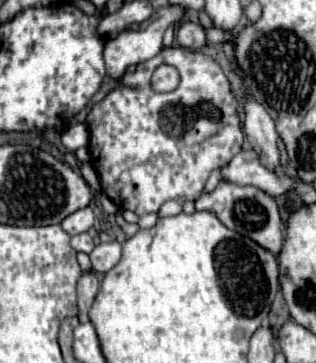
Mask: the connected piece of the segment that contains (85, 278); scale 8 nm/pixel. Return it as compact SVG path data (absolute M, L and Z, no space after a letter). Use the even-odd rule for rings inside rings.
M84 273L78 281L78 317L80 317L80 323L88 323L88 311L96 299L96 293L100 289L100 283L96 279L94 273Z

